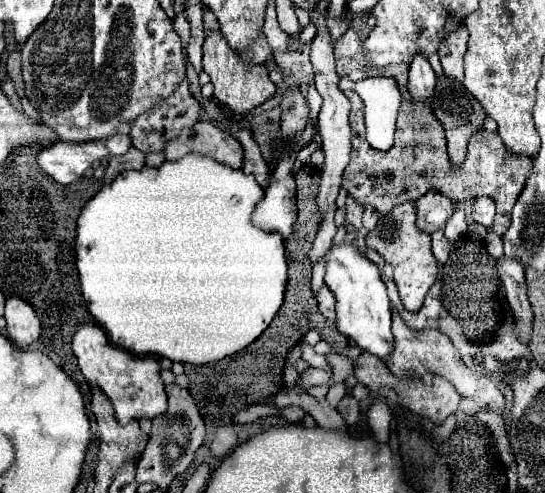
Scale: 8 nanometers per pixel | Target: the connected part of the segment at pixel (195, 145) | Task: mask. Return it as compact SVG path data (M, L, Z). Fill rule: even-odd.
M207 121L197 123L191 129L183 129L179 137L169 141L165 147L165 159L181 159L187 153L201 153L217 159L231 169L243 167L243 147L241 143L227 131L221 131Z

